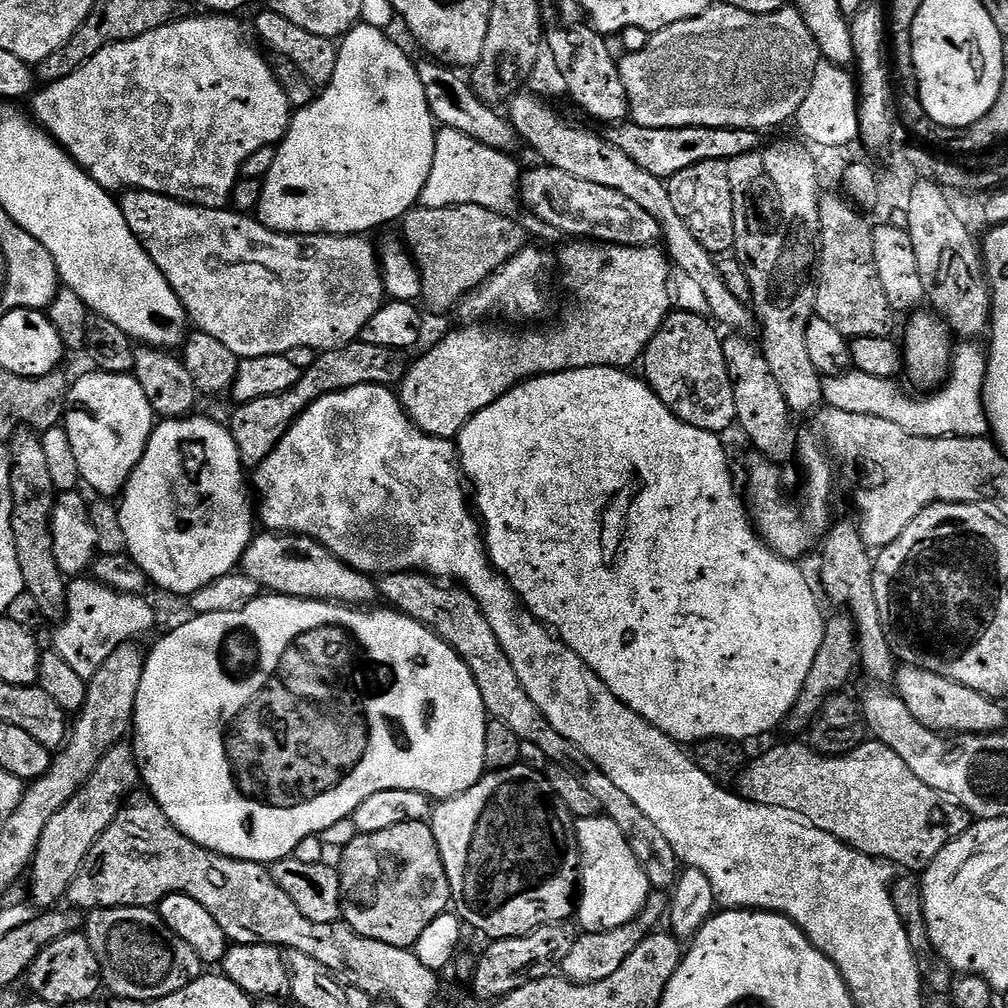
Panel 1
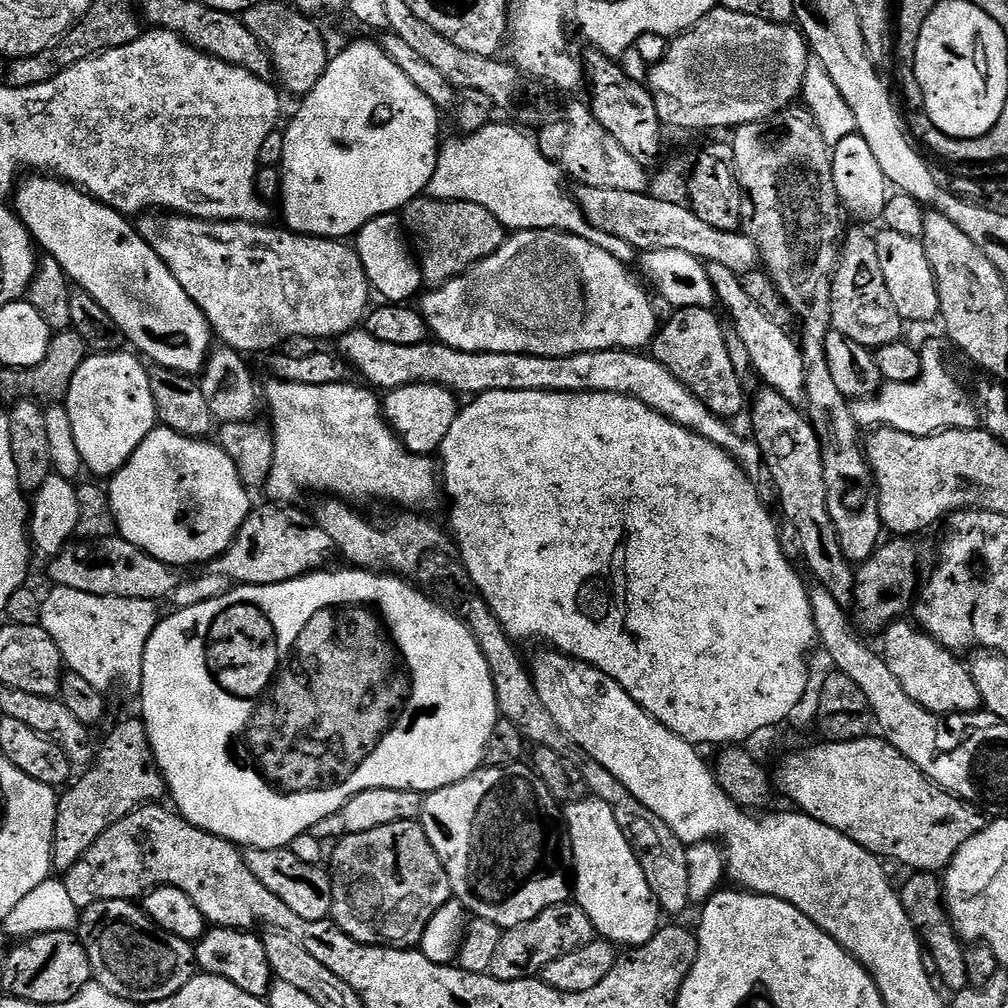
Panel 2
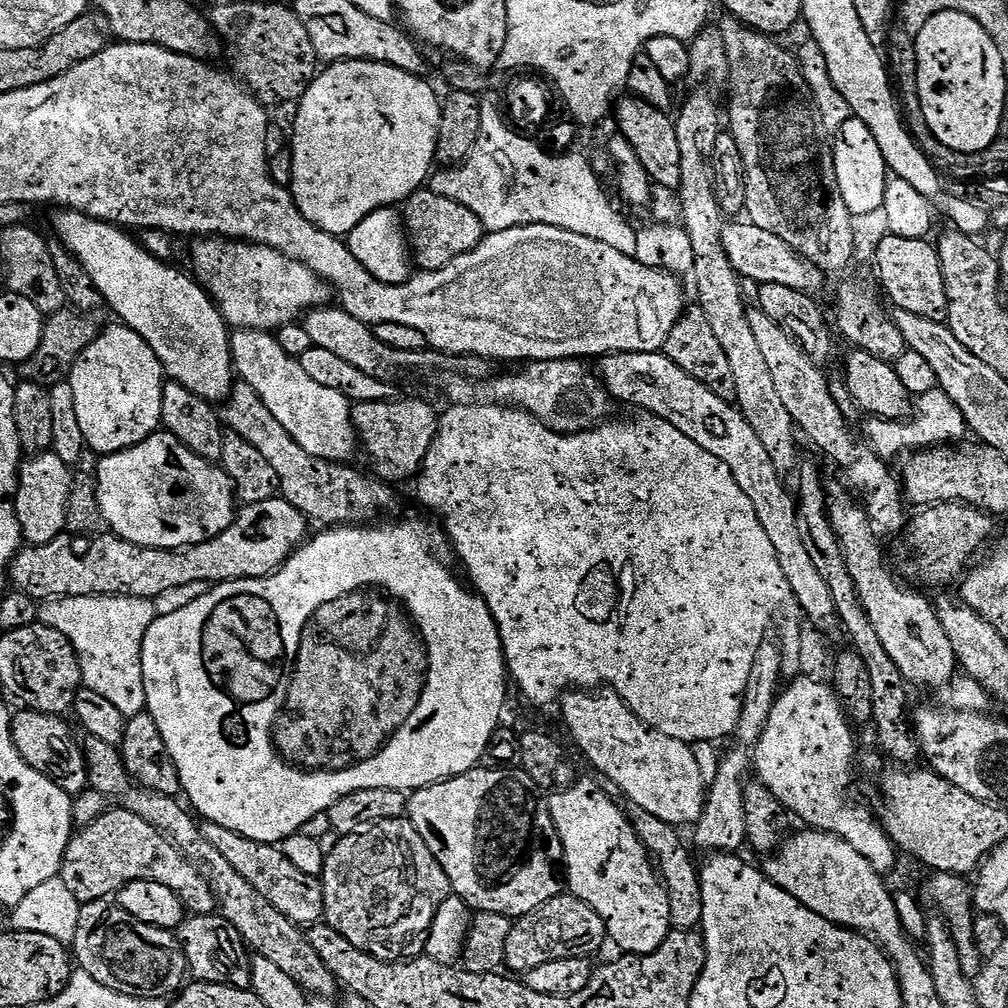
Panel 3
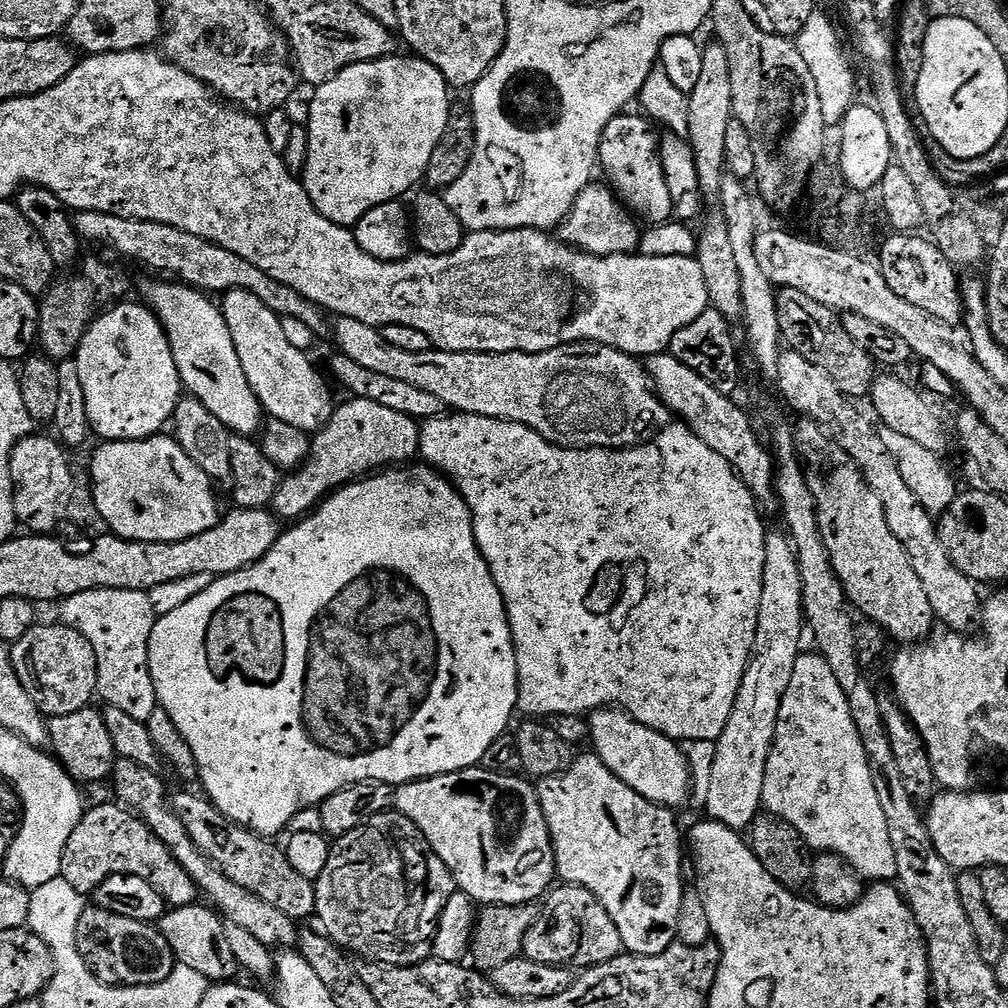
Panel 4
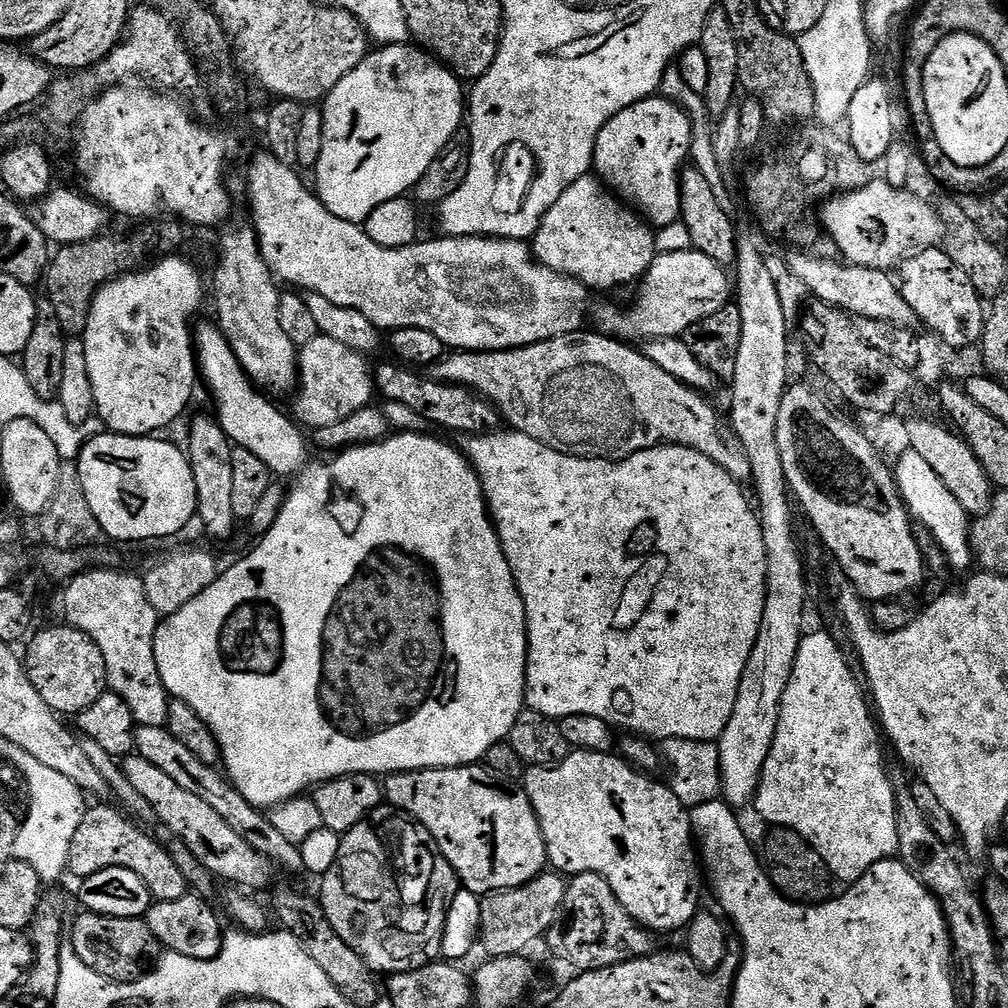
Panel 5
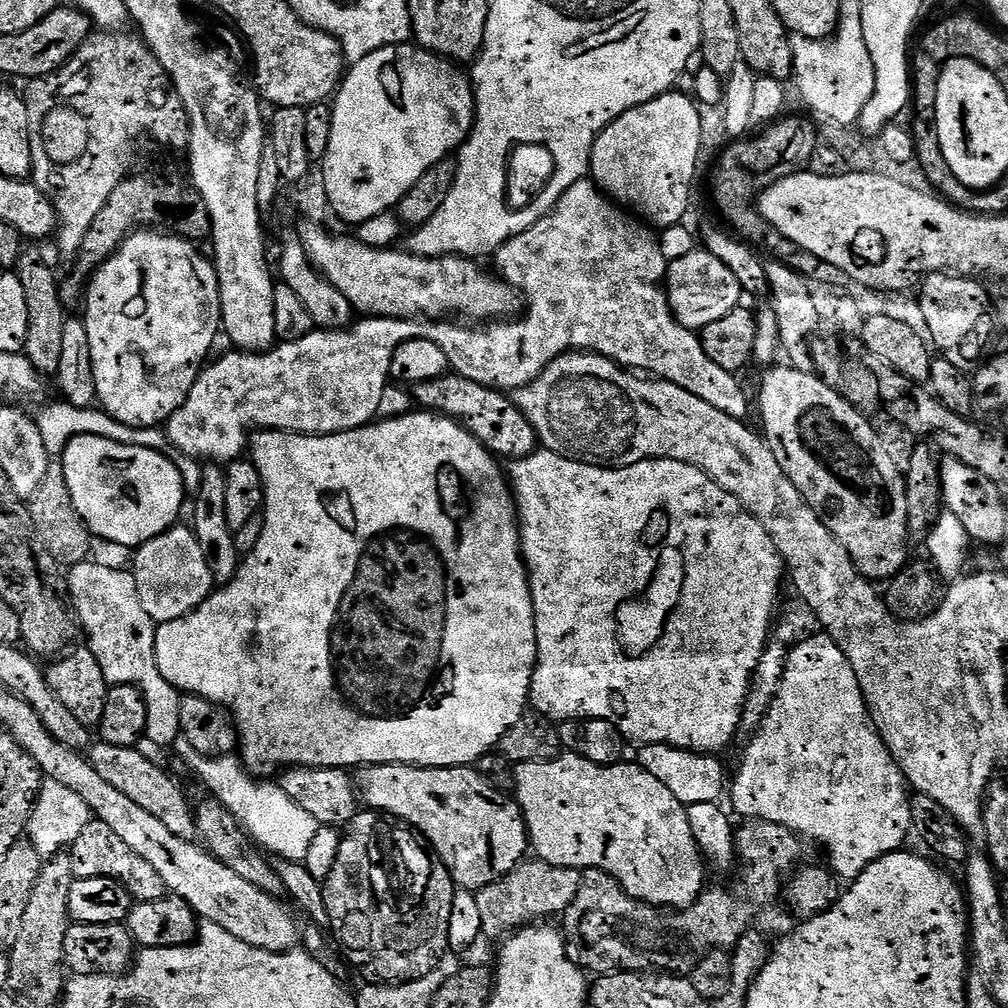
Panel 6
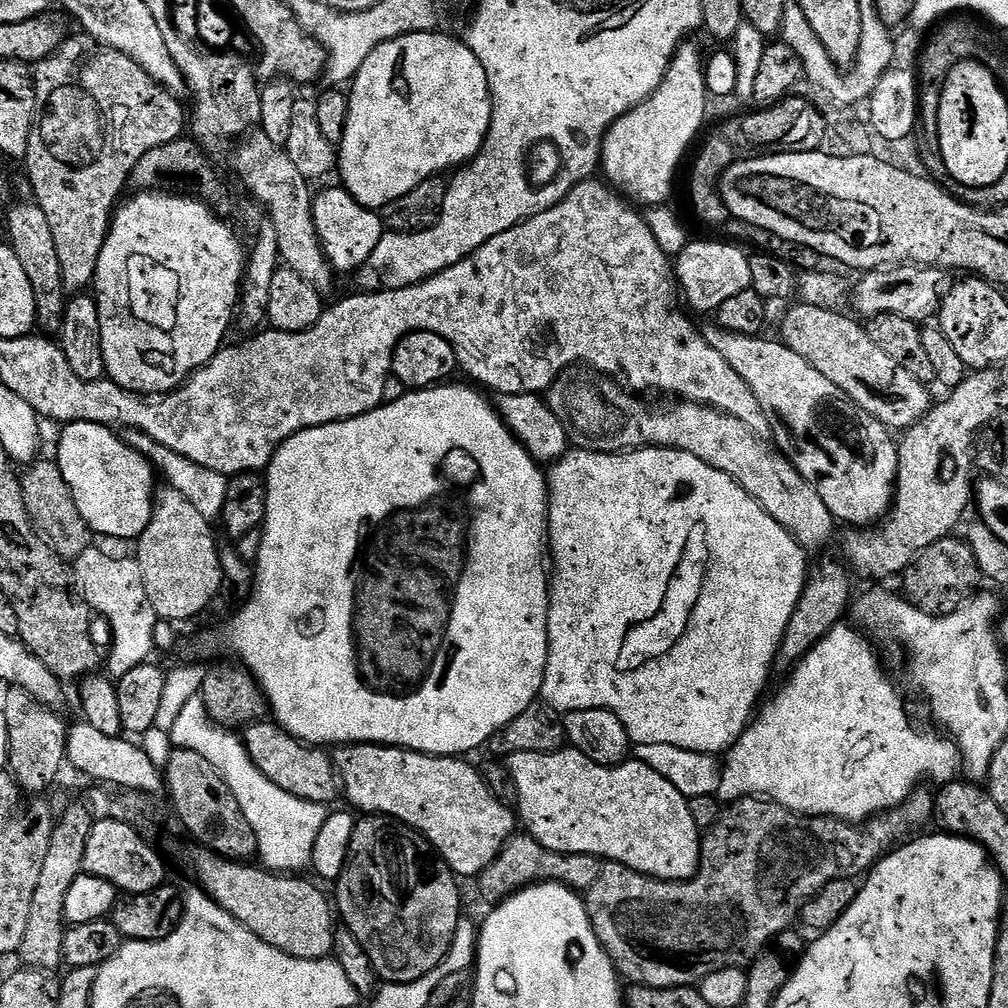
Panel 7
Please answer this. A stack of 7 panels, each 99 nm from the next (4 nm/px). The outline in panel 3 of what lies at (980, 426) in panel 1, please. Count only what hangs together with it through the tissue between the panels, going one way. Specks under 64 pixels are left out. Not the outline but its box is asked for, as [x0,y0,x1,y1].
[863,388,968,462]

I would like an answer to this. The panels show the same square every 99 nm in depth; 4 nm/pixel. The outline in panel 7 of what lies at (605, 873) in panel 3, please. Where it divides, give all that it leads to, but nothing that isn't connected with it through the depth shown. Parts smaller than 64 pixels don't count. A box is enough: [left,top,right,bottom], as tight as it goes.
[506,746,702,880]

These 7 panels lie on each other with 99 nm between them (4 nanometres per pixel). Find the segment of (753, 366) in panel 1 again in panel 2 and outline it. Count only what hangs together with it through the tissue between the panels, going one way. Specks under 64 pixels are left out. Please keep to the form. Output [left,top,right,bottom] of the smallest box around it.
[750,386,856,609]

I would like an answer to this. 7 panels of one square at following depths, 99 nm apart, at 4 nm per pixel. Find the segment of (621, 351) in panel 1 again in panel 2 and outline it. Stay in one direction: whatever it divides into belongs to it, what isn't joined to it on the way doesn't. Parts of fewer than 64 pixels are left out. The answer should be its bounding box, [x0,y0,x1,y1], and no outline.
[382,384,458,457]

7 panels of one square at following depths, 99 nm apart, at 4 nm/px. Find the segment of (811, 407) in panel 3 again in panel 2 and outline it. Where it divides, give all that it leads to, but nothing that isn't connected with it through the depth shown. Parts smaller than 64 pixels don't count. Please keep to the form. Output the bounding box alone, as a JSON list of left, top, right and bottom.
[707,263,806,406]

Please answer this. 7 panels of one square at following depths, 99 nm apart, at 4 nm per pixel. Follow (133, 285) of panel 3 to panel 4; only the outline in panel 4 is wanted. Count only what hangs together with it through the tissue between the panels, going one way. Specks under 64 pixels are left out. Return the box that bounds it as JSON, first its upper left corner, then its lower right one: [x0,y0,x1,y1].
[142,281,262,437]

